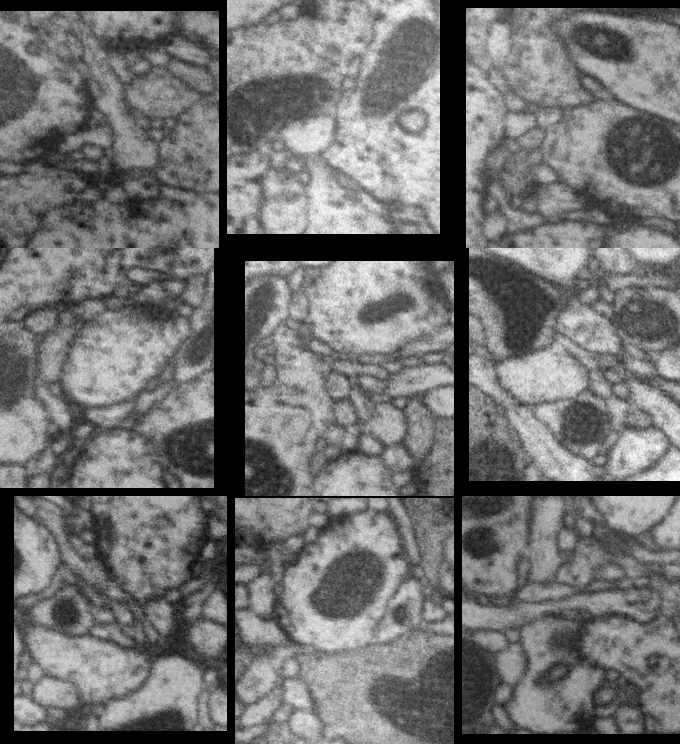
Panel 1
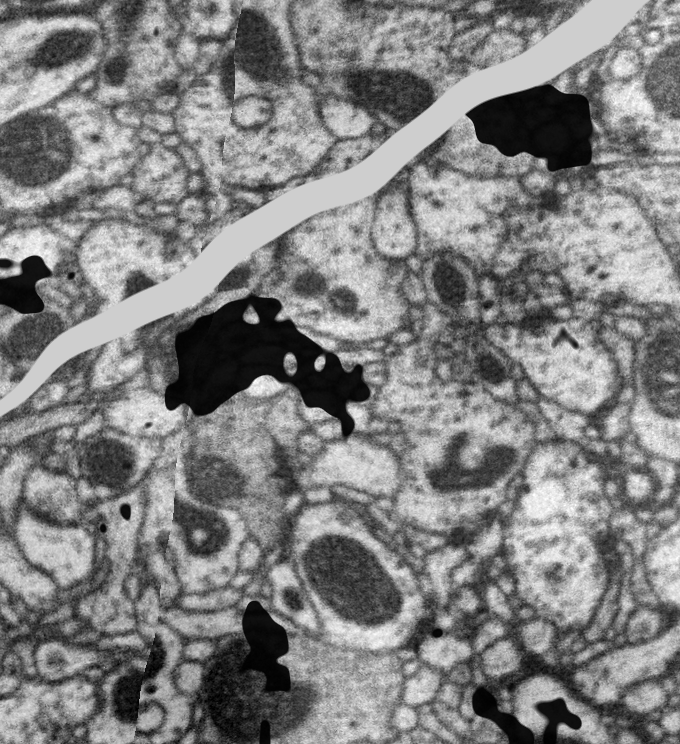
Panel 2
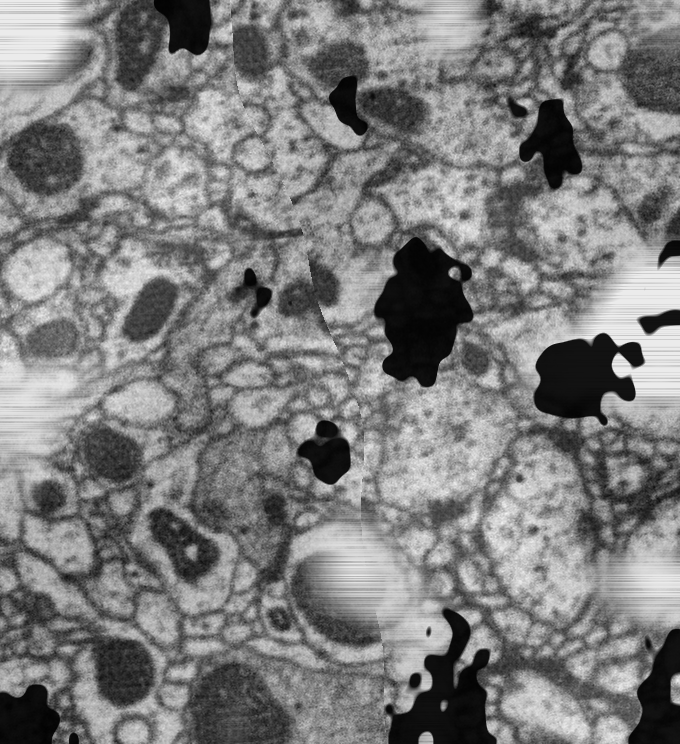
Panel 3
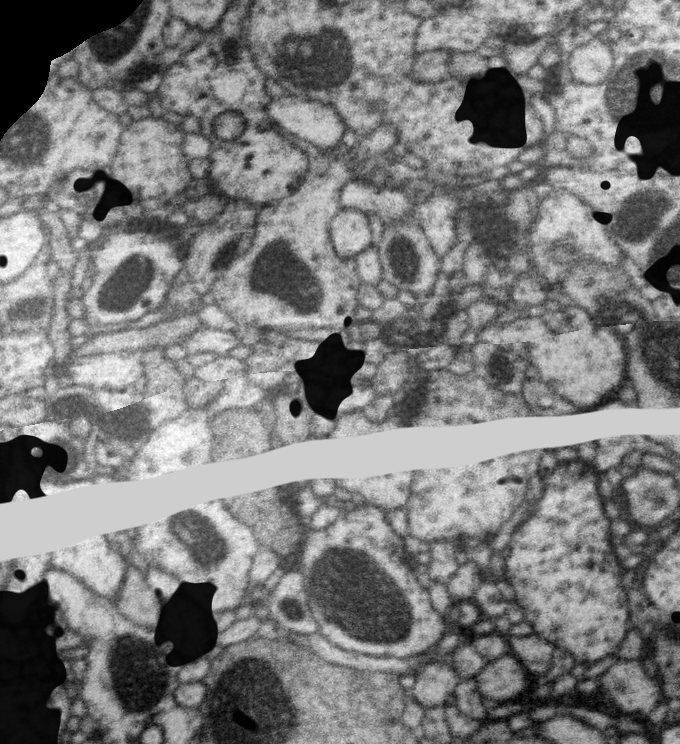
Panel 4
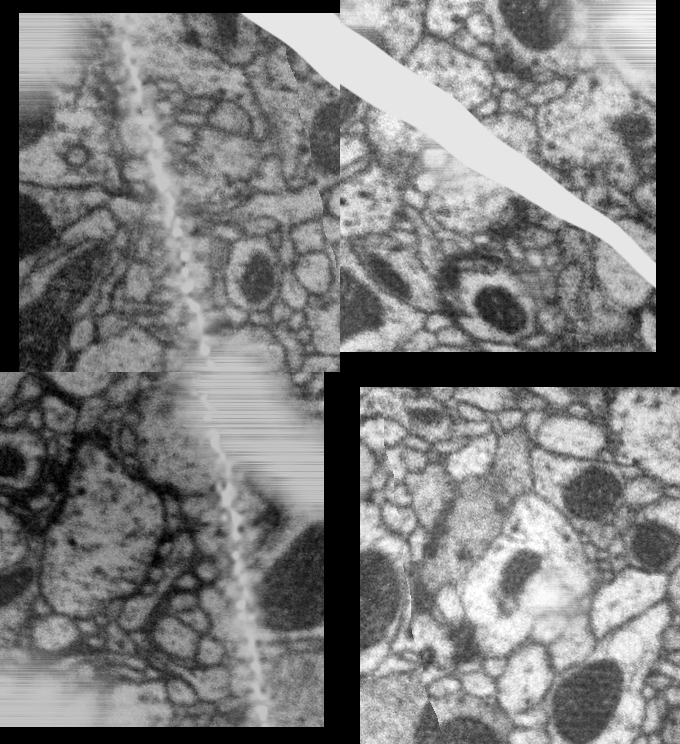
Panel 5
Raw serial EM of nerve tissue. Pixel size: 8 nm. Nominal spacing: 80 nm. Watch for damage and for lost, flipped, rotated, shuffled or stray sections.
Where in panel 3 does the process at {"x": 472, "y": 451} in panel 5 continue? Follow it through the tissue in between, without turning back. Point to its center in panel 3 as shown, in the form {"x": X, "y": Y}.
{"x": 198, "y": 563}

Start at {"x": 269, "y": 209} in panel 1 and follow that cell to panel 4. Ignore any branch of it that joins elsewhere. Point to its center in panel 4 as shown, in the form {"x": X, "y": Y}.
{"x": 351, "y": 233}

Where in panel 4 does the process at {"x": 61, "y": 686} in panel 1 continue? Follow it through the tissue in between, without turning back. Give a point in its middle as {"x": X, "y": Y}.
{"x": 636, "y": 694}

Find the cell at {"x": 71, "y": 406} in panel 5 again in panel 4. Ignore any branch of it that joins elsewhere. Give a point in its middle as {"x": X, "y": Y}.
{"x": 613, "y": 444}

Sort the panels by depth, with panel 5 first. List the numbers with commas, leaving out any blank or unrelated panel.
5, 4, 3, 2, 1

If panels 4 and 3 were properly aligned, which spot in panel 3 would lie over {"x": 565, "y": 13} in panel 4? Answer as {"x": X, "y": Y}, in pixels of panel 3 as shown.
{"x": 582, "y": 4}

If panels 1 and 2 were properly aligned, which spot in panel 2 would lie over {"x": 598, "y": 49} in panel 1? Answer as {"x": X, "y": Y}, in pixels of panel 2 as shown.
{"x": 82, "y": 50}

